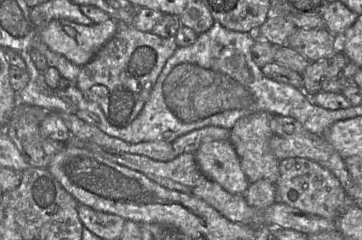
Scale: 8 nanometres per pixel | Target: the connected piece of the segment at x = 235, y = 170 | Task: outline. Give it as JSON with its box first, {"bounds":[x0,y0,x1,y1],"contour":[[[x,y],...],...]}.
{"bounds":[194,141,250,194],"contour":[[[230,141],[203,143],[194,155],[200,170],[209,179],[231,194],[245,194],[250,182]]]}

